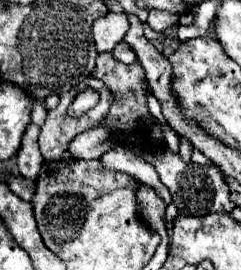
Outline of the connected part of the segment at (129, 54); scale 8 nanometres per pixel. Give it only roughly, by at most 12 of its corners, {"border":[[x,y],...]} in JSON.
{"border":[[124,41],[112,53],[122,63],[134,63],[136,53]]}

